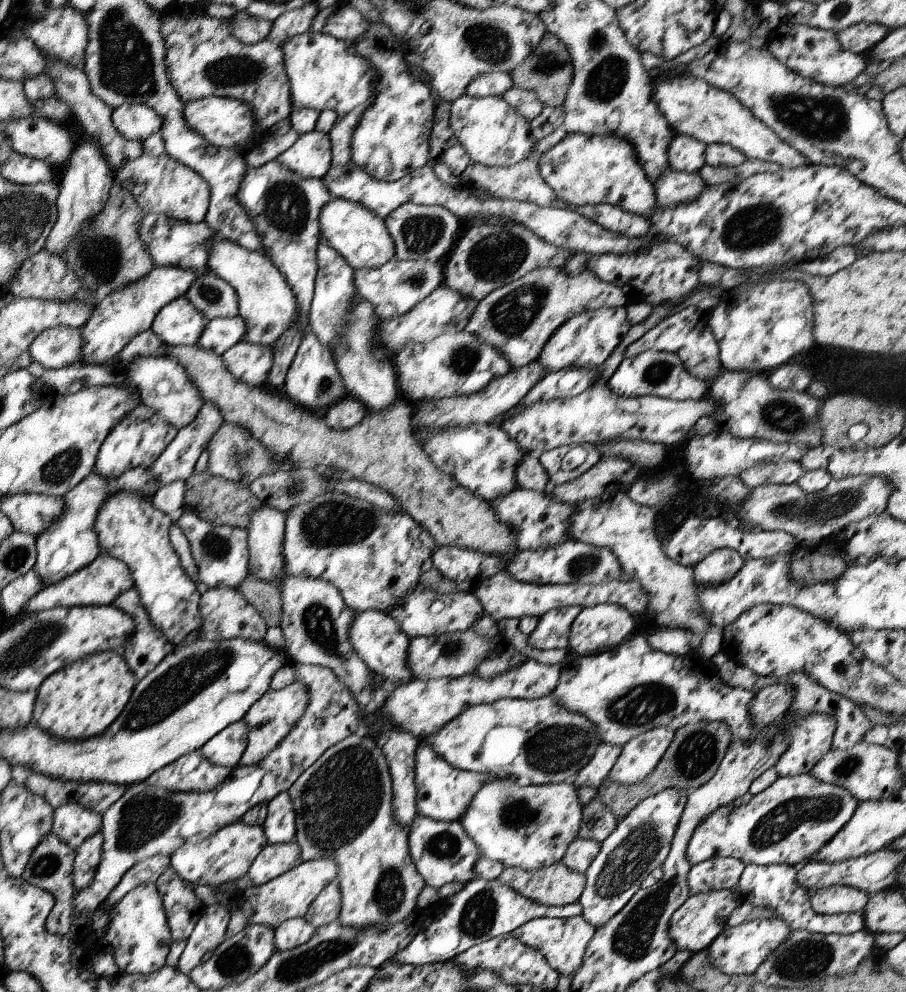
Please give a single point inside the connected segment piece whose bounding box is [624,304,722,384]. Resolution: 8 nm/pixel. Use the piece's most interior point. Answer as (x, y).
(686, 333)

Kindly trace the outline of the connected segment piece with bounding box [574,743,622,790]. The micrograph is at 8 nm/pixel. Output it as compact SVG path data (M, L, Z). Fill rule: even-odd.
M600 743L595 755L576 775L574 786L578 790L581 786L591 786L597 789L601 782L609 776L609 772L616 759L620 756L621 750L622 747L620 745Z

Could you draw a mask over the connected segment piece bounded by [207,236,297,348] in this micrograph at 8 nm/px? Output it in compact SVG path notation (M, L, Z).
M214 237L208 244L208 262L207 266L210 271L220 278L223 278L231 288L237 292L239 298L239 315L246 323L246 332L243 340L252 344L261 344L270 348L274 347L276 340L280 338L283 332L295 323L297 317L297 302L292 292L291 286L285 279L279 268L259 250L248 250L238 243L232 242L224 237Z

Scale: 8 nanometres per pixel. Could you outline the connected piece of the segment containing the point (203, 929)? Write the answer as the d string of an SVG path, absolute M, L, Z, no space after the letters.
M204 907L205 913L196 923L179 958L177 969L189 976L189 972L206 959L227 937L230 913L226 907Z

